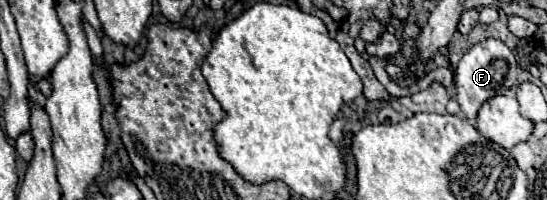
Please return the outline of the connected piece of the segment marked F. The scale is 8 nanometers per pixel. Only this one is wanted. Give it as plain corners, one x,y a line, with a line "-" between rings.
485,40
475,44
465,56
459,60
459,66
455,70
455,92
457,92
457,102
461,110
465,112
467,120
475,124
477,112
483,106
485,100
497,96
497,94
511,94
513,86
517,82
517,62
513,52
501,42
501,40

